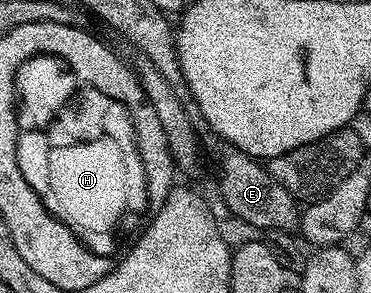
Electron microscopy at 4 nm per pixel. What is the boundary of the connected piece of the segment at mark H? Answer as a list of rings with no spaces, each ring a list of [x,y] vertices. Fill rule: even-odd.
[[[109,101],[104,110],[103,127],[111,130],[119,137],[102,134],[93,140],[62,146],[54,150],[55,155],[48,155],[43,161],[40,172],[36,172],[39,164],[40,142],[44,140],[41,130],[23,130],[19,133],[16,142],[16,162],[24,180],[31,184],[34,191],[40,196],[42,203],[50,214],[61,220],[78,239],[93,253],[108,252],[110,248],[118,248],[116,230],[126,214],[140,209],[144,204],[144,193],[141,191],[140,180],[143,175],[143,162],[140,160],[138,145],[135,144],[134,122],[126,105]],[[57,162],[60,165],[60,178],[52,178],[51,167]]]

